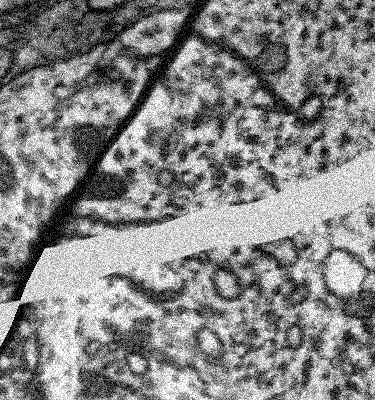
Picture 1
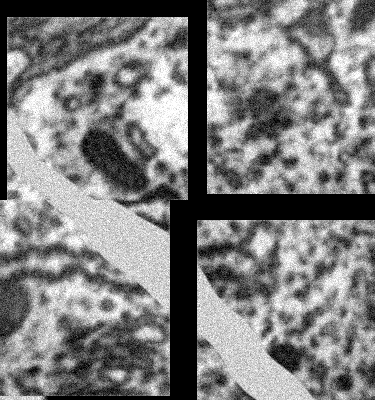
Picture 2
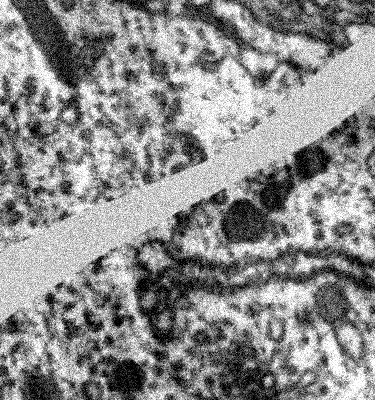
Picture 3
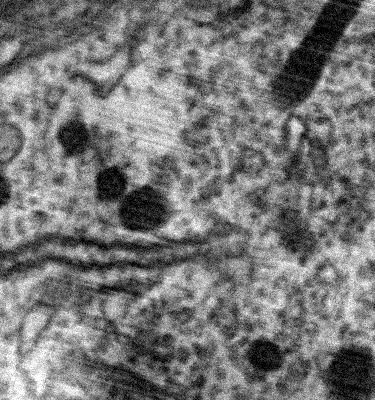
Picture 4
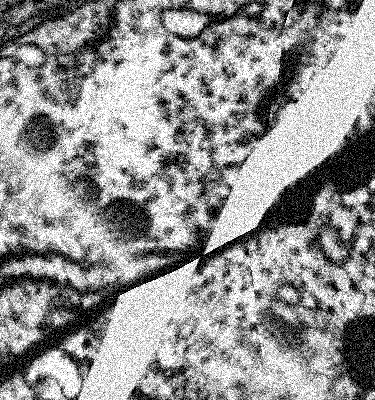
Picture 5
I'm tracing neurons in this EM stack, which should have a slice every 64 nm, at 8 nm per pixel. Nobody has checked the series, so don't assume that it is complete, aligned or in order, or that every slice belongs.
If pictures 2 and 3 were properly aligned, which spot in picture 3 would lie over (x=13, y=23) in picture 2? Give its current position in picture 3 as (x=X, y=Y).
(x=367, y=0)

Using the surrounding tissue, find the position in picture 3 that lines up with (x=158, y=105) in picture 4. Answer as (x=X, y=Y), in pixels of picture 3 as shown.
(x=210, y=96)

